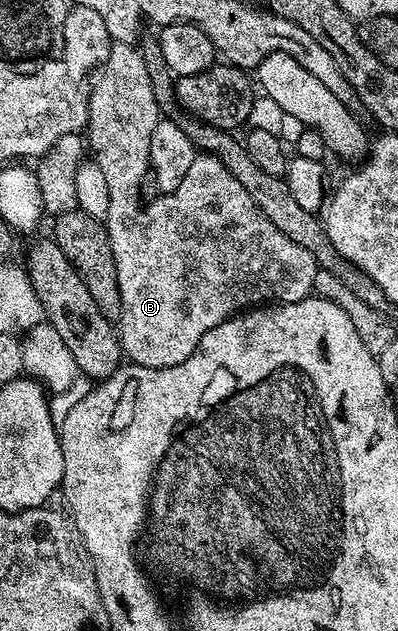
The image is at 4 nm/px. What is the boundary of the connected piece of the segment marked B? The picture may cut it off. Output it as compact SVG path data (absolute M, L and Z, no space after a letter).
M113 42L110 46L108 59L102 65L90 90L88 119L84 133L88 138L88 149L92 154L92 160L100 167L100 171L104 171L104 180L108 182L108 215L104 218L104 224L112 247L112 259L116 259L116 279L120 283L122 315L116 322L116 328L122 342L122 352L127 362L140 367L163 369L164 367L176 367L176 363L184 363L184 359L188 359L188 355L192 355L198 350L200 339L204 339L204 335L208 335L208 331L212 331L212 327L220 327L220 323L224 323L230 317L236 317L251 307L262 307L267 303L287 305L311 296L316 271L320 266L312 254L304 251L304 247L300 247L300 243L292 243L292 239L288 239L288 235L284 235L284 231L278 230L264 216L260 207L256 207L252 195L248 195L248 191L244 191L244 187L237 181L236 175L232 175L232 171L228 171L228 167L224 167L224 163L220 163L220 159L209 155L195 156L192 167L188 167L188 175L184 175L180 187L176 187L176 191L171 193L155 196L155 201L142 209L142 180L145 177L147 180L148 177L152 127L160 119L158 112L160 112L160 106L154 98L152 79L148 79L148 67L144 67L141 52L134 45Z

